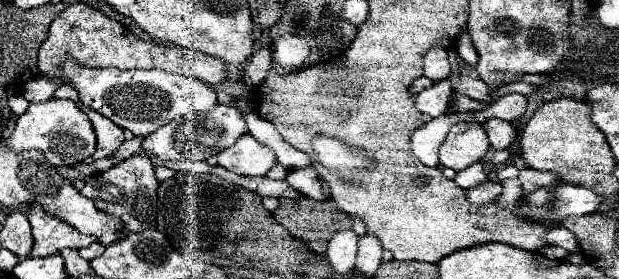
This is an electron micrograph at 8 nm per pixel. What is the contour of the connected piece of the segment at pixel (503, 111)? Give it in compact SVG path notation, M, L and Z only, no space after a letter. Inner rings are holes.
M509 94L505 98L499 98L495 104L487 106L485 110L479 110L475 114L467 114L467 122L481 122L485 124L491 118L501 118L501 120L517 120L525 114L527 98L523 94Z

